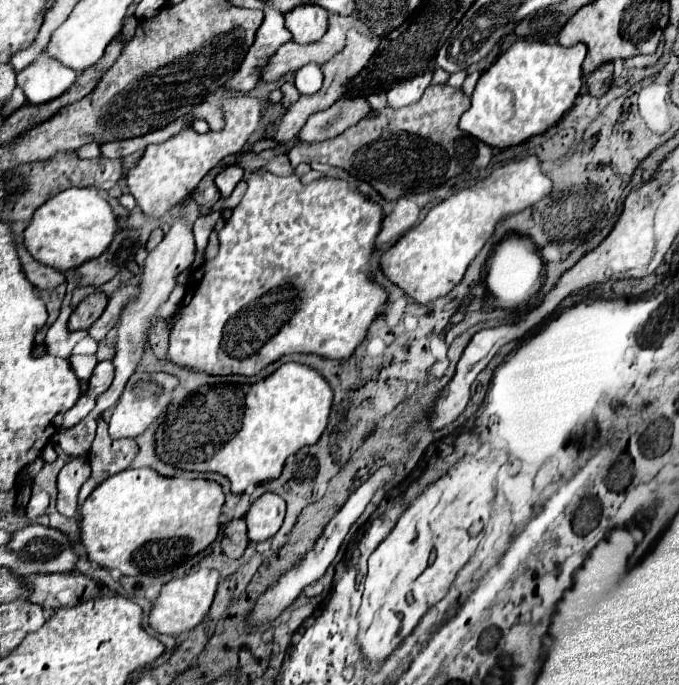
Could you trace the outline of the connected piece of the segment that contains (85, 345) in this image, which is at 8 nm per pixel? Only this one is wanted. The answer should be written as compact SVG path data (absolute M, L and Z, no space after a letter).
M84 337L76 349L72 351L72 355L94 355L96 353L96 341L90 339L90 337Z

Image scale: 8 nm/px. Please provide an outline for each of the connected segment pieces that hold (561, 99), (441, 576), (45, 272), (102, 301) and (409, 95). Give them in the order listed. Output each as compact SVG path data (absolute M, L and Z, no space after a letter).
M530 41L514 43L482 73L472 93L472 105L460 117L460 129L498 149L520 145L548 131L574 105L582 87L584 59L584 43L572 47Z
M498 453L492 461L484 461L482 457L460 461L404 511L392 533L370 555L368 573L364 577L362 605L358 609L358 647L366 663L386 661L414 631L426 611L448 593L458 571L470 561L488 523L492 499L496 495L496 471L504 459L504 453Z
M20 243L18 245L18 255L20 255L20 261L22 261L22 269L24 273L28 275L28 281L40 289L40 291L54 291L58 285L62 285L66 281L64 273L60 273L58 269L54 267L46 267L42 263L38 263L28 251L26 247Z
M96 291L92 295L88 295L76 309L74 313L70 315L70 321L68 321L68 329L70 331L76 331L76 329L88 329L92 325L92 321L96 321L102 311L106 307L106 295Z
M430 69L430 71L424 73L424 75L412 77L412 79L404 81L404 83L398 83L396 87L392 87L392 89L388 91L388 105L390 105L392 109L402 109L402 107L414 105L414 103L422 97L424 89L430 85L432 75L434 75L434 69Z

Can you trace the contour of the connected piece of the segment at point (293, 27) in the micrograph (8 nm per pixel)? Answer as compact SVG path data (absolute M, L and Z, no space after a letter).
M316 5L296 7L286 15L286 27L294 35L296 43L314 43L326 33L328 11Z

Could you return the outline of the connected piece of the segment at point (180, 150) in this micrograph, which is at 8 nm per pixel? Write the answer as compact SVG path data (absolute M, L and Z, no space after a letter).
M260 81L246 95L237 90L224 90L223 93L228 99L224 99L224 123L226 125L222 131L196 133L194 129L184 129L164 143L148 145L138 165L134 165L126 175L130 193L136 197L136 203L142 207L142 211L152 217L162 217L166 211L170 211L172 207L182 203L186 197L190 197L192 191L198 187L200 179L212 167L216 167L226 155L238 153L248 143L248 139L254 137L258 129L261 132L264 129L264 135L270 135L276 129L276 121L273 120L281 117L286 111L284 108L282 110L281 102L269 103L270 93L276 87L278 83Z

